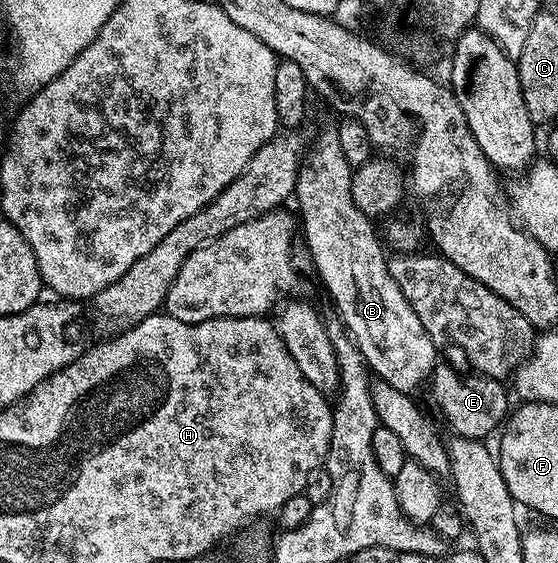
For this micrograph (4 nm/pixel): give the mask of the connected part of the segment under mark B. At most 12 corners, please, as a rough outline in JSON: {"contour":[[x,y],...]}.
{"contour":[[335,129],[300,164],[302,238],[379,381],[438,347],[388,271]]}

